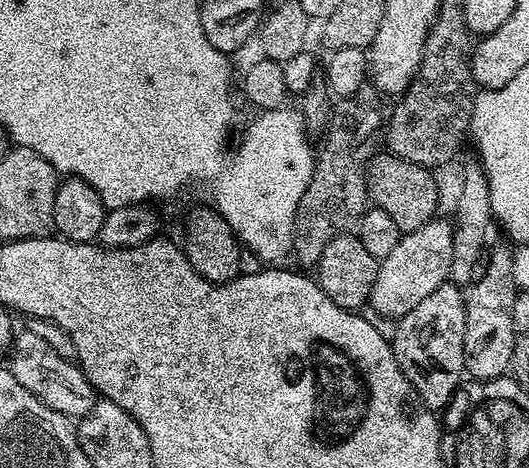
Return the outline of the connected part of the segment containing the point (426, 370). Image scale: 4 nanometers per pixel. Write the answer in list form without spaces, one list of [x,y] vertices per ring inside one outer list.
[[[451,282],[438,286],[438,290],[434,290],[434,294],[429,294],[424,301],[418,302],[410,314],[400,317],[395,325],[396,333],[391,333],[390,336],[392,353],[396,356],[402,374],[406,374],[420,403],[429,410],[447,408],[465,375],[464,298],[465,293]]]

